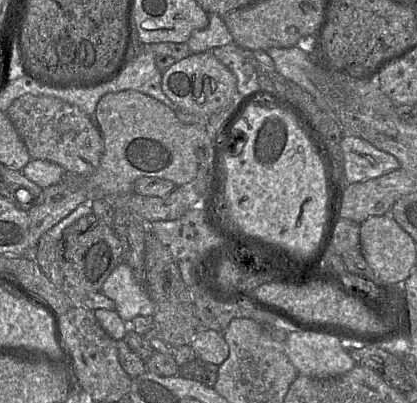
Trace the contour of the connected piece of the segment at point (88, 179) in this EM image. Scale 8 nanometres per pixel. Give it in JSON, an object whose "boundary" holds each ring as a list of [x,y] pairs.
{"boundary":[[[136,90],[105,94],[91,118],[104,141],[99,167],[91,175],[66,173],[58,184],[43,189],[28,211],[30,255],[25,257],[35,260],[35,249],[41,236],[79,205],[104,196],[132,192],[135,181],[140,177],[163,178],[177,187],[192,182],[199,168],[198,149],[212,146],[213,140],[207,133],[205,120],[184,124],[164,103]]]}

